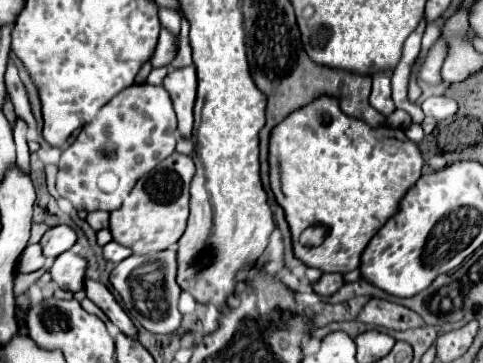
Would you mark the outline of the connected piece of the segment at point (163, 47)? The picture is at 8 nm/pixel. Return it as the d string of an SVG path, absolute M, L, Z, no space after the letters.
M161 29L161 35L159 35L159 43L157 43L157 49L153 53L153 59L151 59L151 65L153 67L163 67L163 65L169 65L175 57L175 51L177 51L177 41L175 37L167 31L167 29Z

